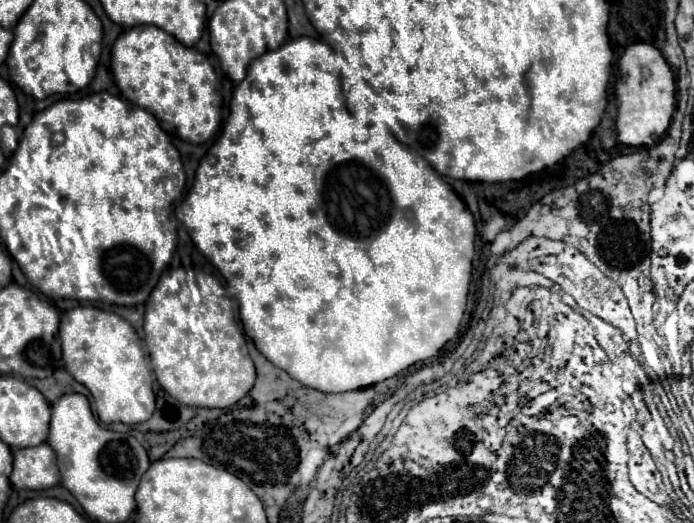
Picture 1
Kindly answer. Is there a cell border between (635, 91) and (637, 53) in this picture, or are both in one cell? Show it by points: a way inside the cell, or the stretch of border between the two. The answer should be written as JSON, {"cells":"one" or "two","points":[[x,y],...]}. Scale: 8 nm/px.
{"cells":"one","points":[[636,71]]}

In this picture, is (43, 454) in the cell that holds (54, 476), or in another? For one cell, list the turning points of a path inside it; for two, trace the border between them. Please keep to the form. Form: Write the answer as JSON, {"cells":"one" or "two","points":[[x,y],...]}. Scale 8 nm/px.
{"cells":"one","points":[[49,465]]}

